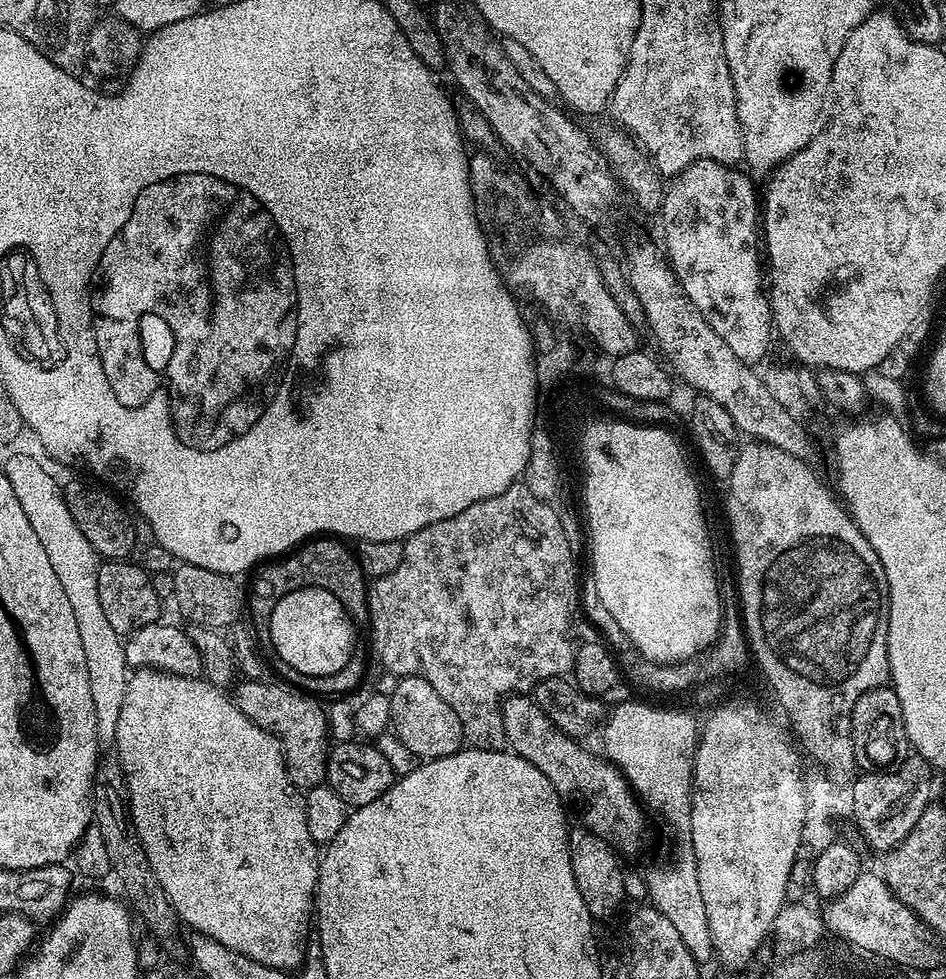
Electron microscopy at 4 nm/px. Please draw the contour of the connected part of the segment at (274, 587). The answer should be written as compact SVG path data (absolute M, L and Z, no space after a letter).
M320 536L302 544L298 549L287 553L284 557L261 565L254 573L251 586L246 594L246 610L250 614L253 631L261 647L271 647L269 622L274 607L286 594L293 593L296 589L322 588L338 597L340 584L332 584L332 568L354 568L357 561L352 564L332 564L332 536Z

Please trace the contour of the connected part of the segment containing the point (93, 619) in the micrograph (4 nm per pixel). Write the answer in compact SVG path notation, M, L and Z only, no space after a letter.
M16 452L2 464L2 471L6 478L10 478L10 486L14 494L18 494L18 502L22 510L26 510L26 518L30 526L34 526L38 542L42 542L50 557L50 566L54 566L54 574L58 574L58 582L62 582L62 590L66 590L66 598L70 598L74 619L78 621L78 634L82 637L82 651L86 654L86 670L90 670L90 694L94 698L96 722L101 726L114 726L118 722L118 714L122 714L122 698L126 694L130 669L121 633L110 626L106 613L102 611L102 602L98 599L101 561L94 546L86 542L86 534L82 534L74 523L61 485L56 485L55 478L44 469L42 461L24 452Z

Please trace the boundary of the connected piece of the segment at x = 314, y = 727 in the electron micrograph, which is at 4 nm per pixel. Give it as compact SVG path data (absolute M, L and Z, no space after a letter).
M263 679L244 680L234 688L238 710L258 726L276 737L284 750L284 758L293 784L301 790L316 788L325 783L328 774L328 716L315 695L297 690L291 683L264 684Z

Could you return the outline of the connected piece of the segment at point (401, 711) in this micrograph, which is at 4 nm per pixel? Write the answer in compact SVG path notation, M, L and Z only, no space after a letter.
M402 676L395 681L396 689L390 692L392 698L391 731L403 742L406 750L410 750L421 761L446 758L450 754L465 747L466 741L462 722L458 722L458 714L450 710L450 706L421 676Z

